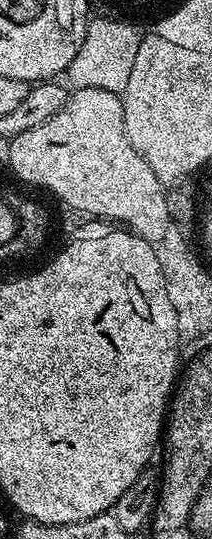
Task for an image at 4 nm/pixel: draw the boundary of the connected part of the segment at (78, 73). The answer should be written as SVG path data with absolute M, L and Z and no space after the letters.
M94 17L83 36L83 44L79 44L79 52L75 52L75 60L65 69L64 77L69 78L68 85L73 90L83 88L104 88L107 92L124 94L127 79L131 77L131 67L137 60L137 33L123 19Z

